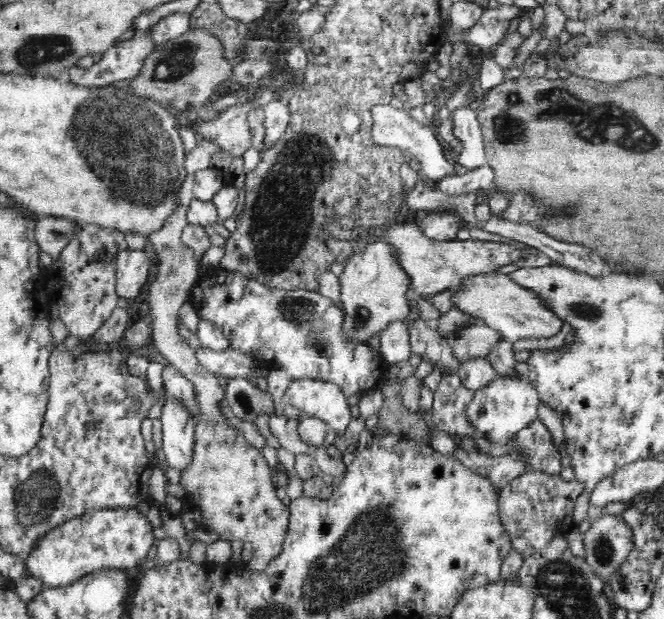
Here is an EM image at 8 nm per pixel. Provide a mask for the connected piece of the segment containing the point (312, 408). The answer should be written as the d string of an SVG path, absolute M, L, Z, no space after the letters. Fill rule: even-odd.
M294 380L284 392L283 404L301 411L304 417L324 421L338 434L344 434L350 407L336 384L320 380Z

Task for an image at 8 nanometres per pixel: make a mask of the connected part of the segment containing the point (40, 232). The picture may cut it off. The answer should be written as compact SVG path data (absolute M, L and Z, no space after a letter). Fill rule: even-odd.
M44 214L35 222L34 234L40 251L52 256L52 260L59 259L63 248L66 248L70 241L81 229L81 223L71 218L58 218Z

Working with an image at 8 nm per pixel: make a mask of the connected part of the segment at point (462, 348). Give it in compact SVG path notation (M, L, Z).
M468 319L466 326L458 328L449 342L452 355L458 359L458 362L464 362L468 358L486 357L490 348L501 339L498 332L484 323Z

